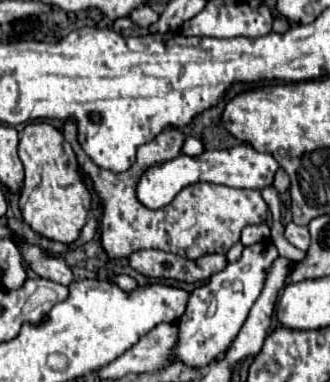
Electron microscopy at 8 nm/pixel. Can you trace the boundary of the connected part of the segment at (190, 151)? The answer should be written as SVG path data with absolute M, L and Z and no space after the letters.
M188 135L186 141L184 141L184 145L182 145L182 153L184 153L184 155L190 155L190 157L202 153L202 149L204 149L202 143L200 143L198 139L194 139L192 135Z

